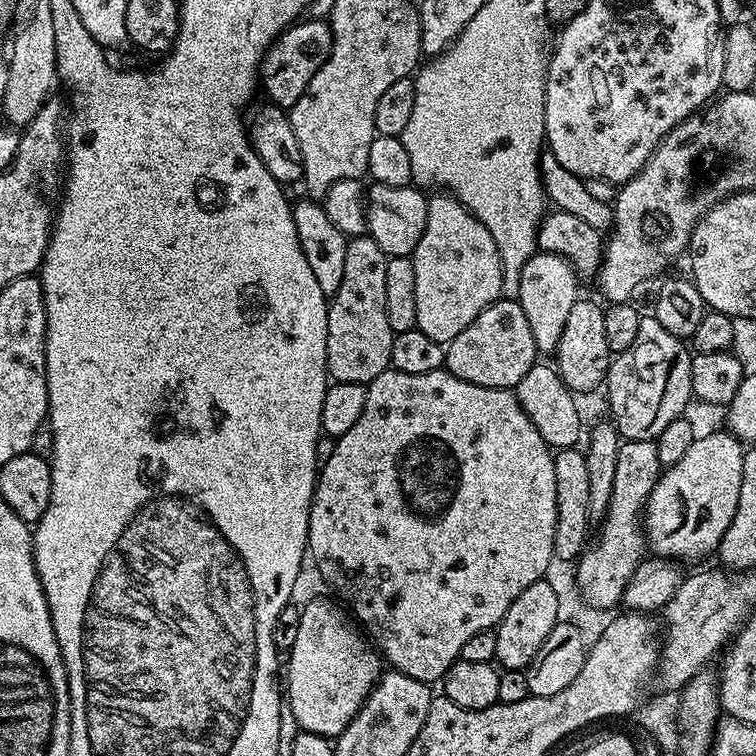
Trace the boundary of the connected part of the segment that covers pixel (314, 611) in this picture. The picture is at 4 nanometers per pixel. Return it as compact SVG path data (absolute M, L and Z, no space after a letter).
M312 600L301 607L298 635L286 656L286 707L294 714L300 731L329 738L340 736L342 730L350 726L382 671L381 657L369 637L361 631L357 621L332 600Z

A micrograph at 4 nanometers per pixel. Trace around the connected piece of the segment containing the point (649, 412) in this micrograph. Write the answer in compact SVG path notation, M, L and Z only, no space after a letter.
M641 315L640 325L638 326L638 338L634 342L634 346L630 346L624 352L618 352L613 355L612 365L608 368L608 378L606 381L606 389L608 388L608 406L612 410L610 418L619 430L624 440L654 440L662 434L662 430L666 430L666 426L670 426L670 422L681 419L685 415L684 412L688 408L688 403L693 403L692 383L690 382L690 366L692 365L693 353L690 351L689 345L683 339L674 334L670 334L670 330L666 330L666 326L662 326L662 322L658 322L655 315Z

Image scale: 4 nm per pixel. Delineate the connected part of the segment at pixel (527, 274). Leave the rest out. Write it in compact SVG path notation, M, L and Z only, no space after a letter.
M537 251L522 266L520 285L515 299L519 300L522 311L530 321L530 331L534 333L537 353L555 353L558 342L562 338L562 330L566 330L566 318L570 309L581 295L578 275L570 261L556 256L552 252Z

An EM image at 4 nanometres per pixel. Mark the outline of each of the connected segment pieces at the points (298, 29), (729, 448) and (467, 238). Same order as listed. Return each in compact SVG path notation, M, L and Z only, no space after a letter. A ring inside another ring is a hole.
M304 18L293 22L273 40L265 53L264 62L260 66L259 79L262 88L268 91L267 99L278 108L291 110L306 94L306 86L310 86L310 78L322 70L326 58L330 58L332 49L332 26L324 18Z
M723 431L697 435L690 450L686 450L678 462L667 465L661 471L660 481L644 505L642 517L644 539L657 557L685 562L700 560L719 549L734 518L734 510L738 510L745 449L745 445L731 431Z
M432 194L428 196L426 230L422 234L422 238L418 238L418 246L412 251L411 257L414 262L414 294L418 294L416 327L422 330L422 334L430 334L430 338L434 338L434 342L447 345L448 341L458 338L458 334L462 334L462 330L466 330L466 326L470 326L470 322L474 322L474 318L478 318L478 314L482 314L482 310L486 310L486 306L490 306L495 300L501 299L504 290L504 267L500 261L498 246L494 242L494 238L490 238L490 230L486 230L486 226L482 226L480 219L470 209L464 207L464 203L457 196L451 194Z

